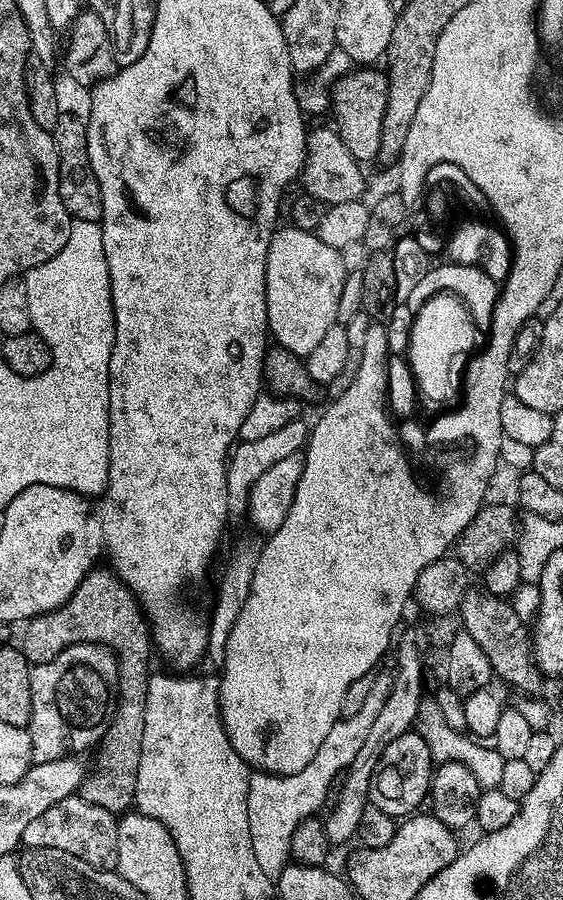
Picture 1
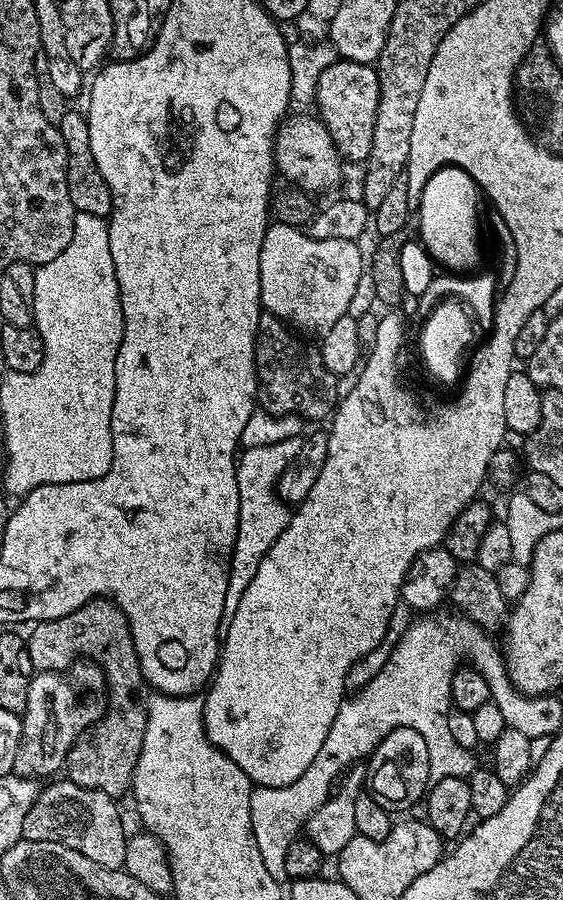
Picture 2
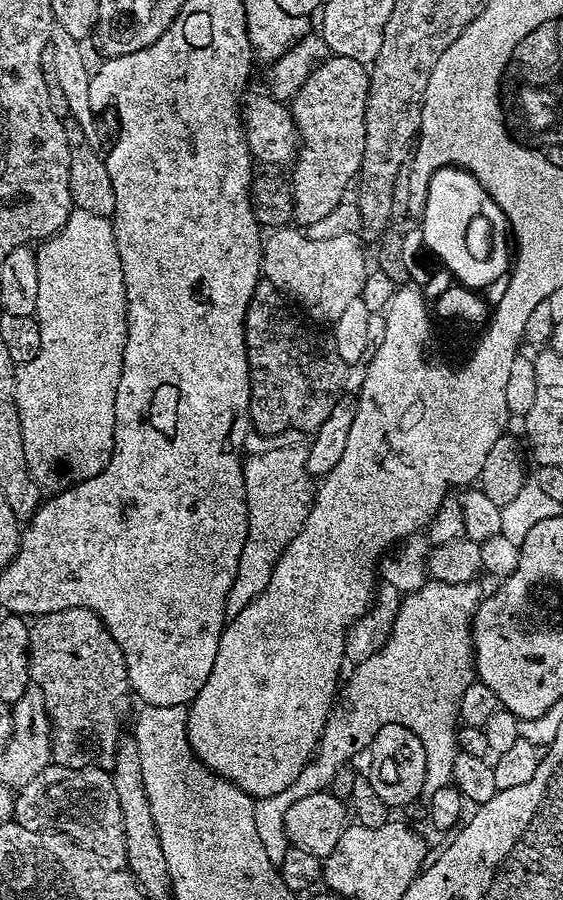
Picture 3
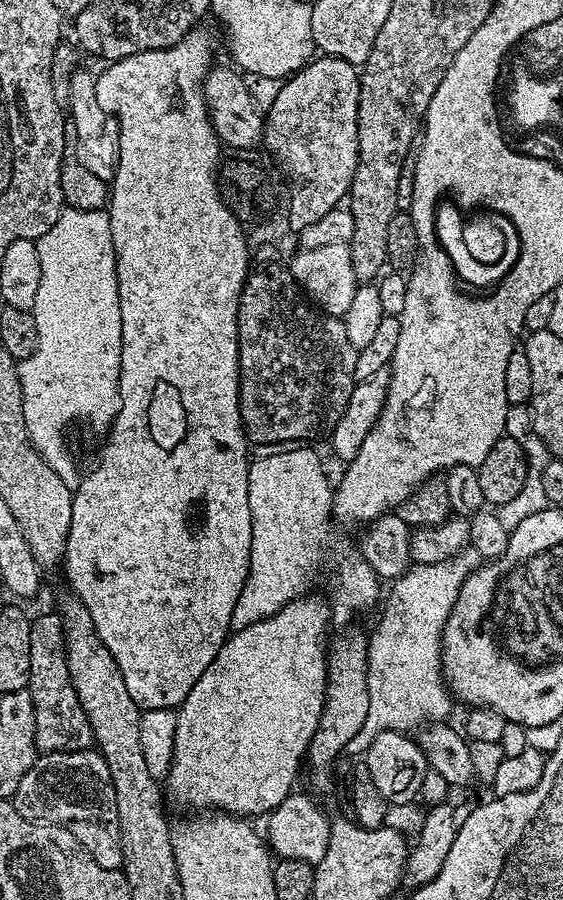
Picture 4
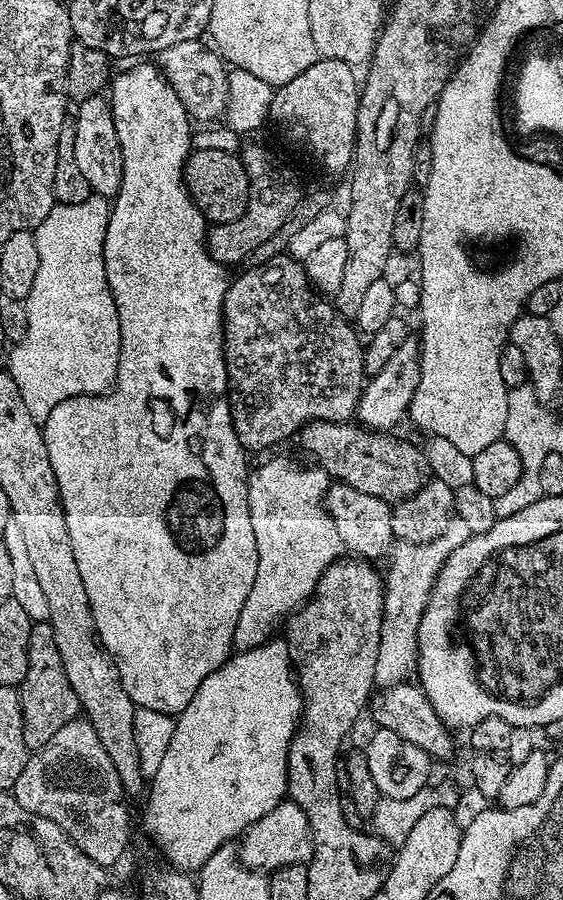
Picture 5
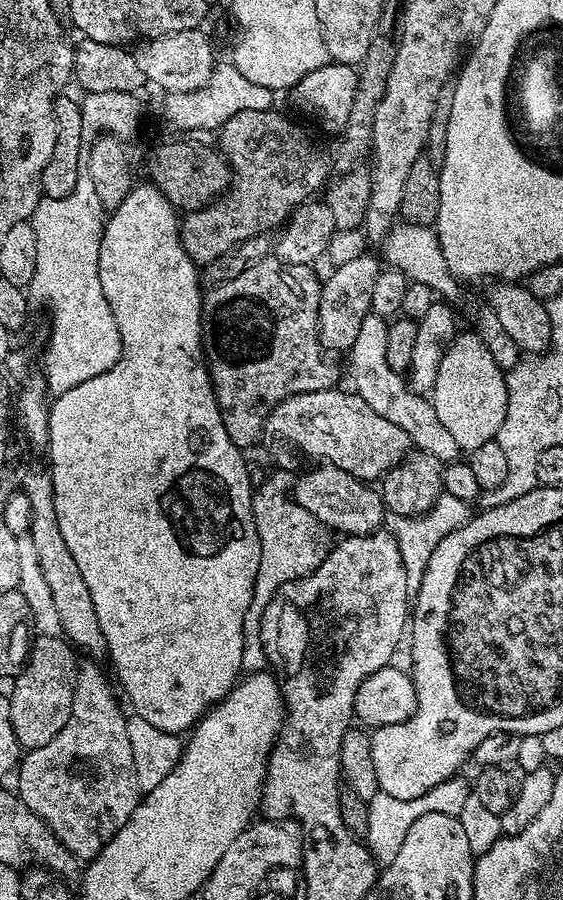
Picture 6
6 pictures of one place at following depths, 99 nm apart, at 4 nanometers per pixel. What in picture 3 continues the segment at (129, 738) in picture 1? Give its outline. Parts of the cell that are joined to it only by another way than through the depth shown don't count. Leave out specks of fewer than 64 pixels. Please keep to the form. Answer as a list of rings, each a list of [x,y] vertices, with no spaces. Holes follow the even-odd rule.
[[[85,608],[58,610],[45,616],[37,616],[31,621],[28,633],[30,634],[30,650],[28,651],[30,654],[30,680],[34,687],[42,690],[42,698],[46,702],[46,710],[52,723],[52,763],[73,768],[74,770],[82,770],[83,768],[112,769],[114,758],[116,757],[116,747],[120,745],[122,739],[120,731],[124,728],[124,719],[127,718],[128,711],[130,711],[130,716],[133,711],[132,704],[134,705],[134,693],[128,681],[126,658],[122,658],[122,650],[118,646],[118,642],[114,642],[110,630],[106,630],[106,626],[98,618],[98,614],[94,614]]]

